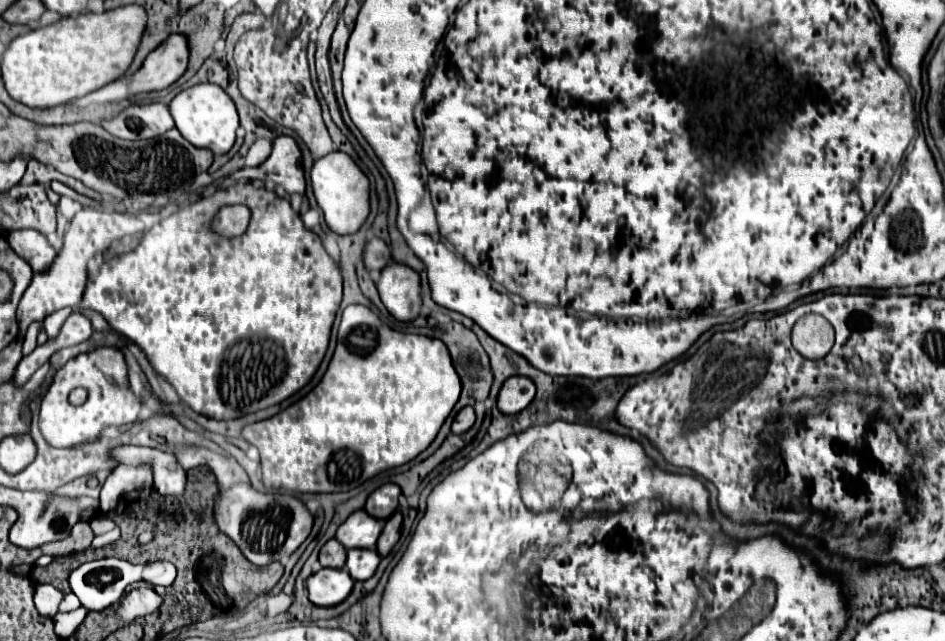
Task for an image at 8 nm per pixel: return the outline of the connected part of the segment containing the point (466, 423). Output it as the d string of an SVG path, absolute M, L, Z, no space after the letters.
M464 407L464 409L456 415L456 419L454 419L454 423L452 423L452 433L460 435L460 433L468 431L468 429L474 425L474 421L476 421L474 409L472 409L472 407Z

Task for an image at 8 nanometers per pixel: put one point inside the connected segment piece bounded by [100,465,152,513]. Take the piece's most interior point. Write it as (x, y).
(123, 479)

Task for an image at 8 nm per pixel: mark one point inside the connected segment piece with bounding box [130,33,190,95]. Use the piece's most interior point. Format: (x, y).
(164, 65)

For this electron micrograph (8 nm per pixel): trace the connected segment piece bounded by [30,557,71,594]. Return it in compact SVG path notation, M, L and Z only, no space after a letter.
M56 557L48 567L32 567L32 573L30 573L30 577L36 583L50 583L56 589L62 589L64 594L71 592L68 575L70 575L68 557Z

